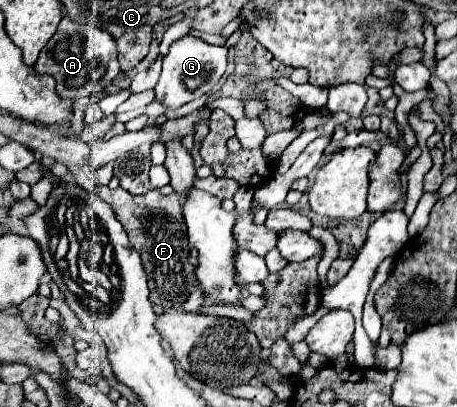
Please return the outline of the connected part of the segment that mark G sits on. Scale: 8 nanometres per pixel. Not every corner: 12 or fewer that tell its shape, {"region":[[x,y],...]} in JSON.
{"region":[[185,34],[169,46],[155,98],[169,108],[211,92],[227,48]]}

